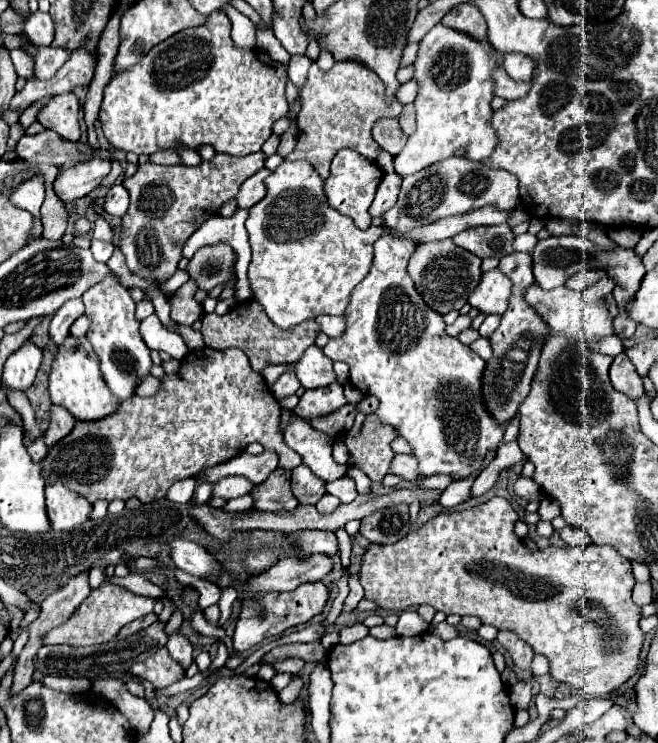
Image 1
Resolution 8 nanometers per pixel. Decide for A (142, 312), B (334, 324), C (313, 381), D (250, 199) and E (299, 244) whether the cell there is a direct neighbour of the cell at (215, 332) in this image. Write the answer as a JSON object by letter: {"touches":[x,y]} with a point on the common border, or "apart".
{"A":"apart","B":{"touches":[319,324]},"C":{"touches":[304,352]},"D":"apart","E":{"touches":[274,323]}}

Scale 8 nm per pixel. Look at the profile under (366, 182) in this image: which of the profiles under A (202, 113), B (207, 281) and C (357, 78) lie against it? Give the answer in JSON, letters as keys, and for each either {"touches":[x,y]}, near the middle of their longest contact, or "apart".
{"A":"apart","B":"apart","C":{"touches":[350,149]}}

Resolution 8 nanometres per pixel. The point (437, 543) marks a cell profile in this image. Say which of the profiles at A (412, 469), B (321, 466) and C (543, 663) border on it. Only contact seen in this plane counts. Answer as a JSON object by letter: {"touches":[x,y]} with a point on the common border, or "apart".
{"A":"apart","B":"apart","C":{"touches":[547,658]}}

